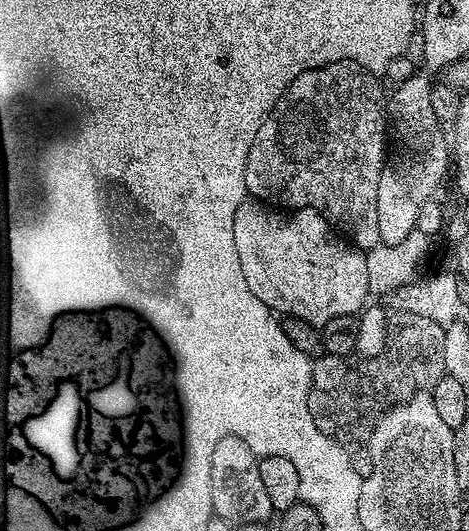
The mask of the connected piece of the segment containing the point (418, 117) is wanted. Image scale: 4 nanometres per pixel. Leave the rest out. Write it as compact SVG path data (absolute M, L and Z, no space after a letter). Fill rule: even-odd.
M414 71L403 84L396 86L387 97L387 121L391 126L391 137L397 140L401 148L401 158L392 165L386 164L381 170L379 179L379 235L383 245L399 245L407 235L416 230L419 207L434 196L436 189L440 187L441 180L451 169L451 145L447 140L446 130L435 119L435 111L431 108L431 91L434 82L421 71Z

